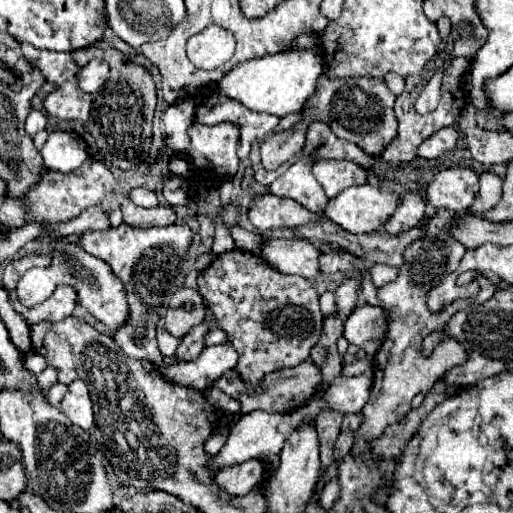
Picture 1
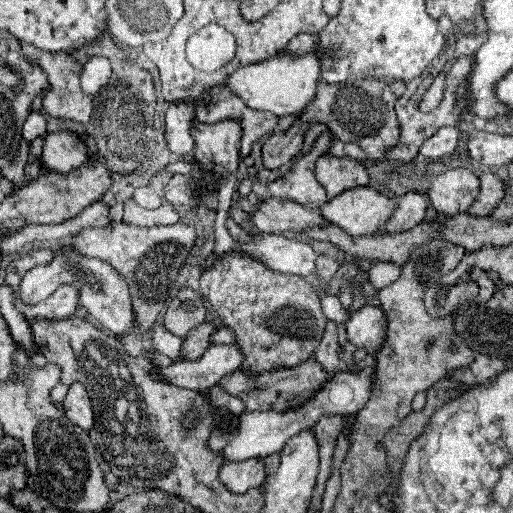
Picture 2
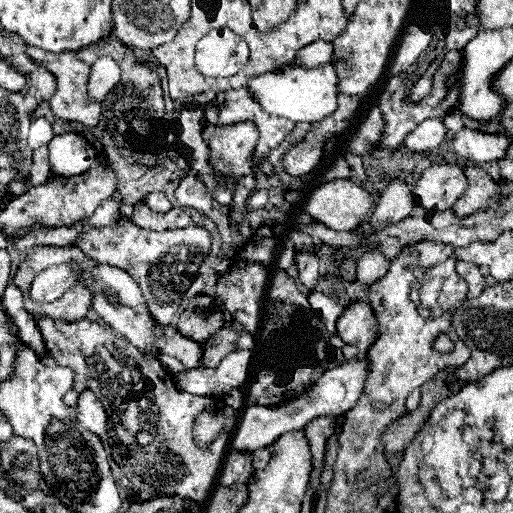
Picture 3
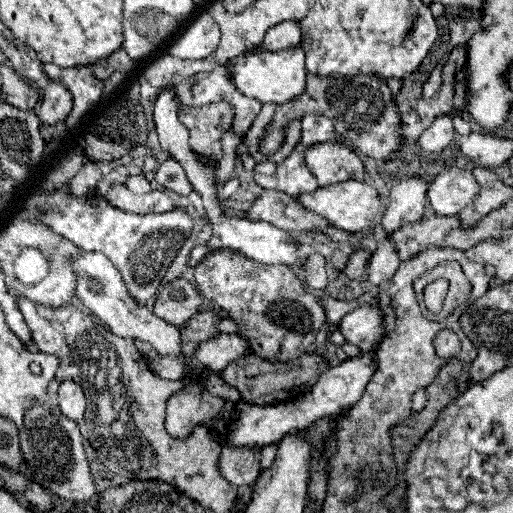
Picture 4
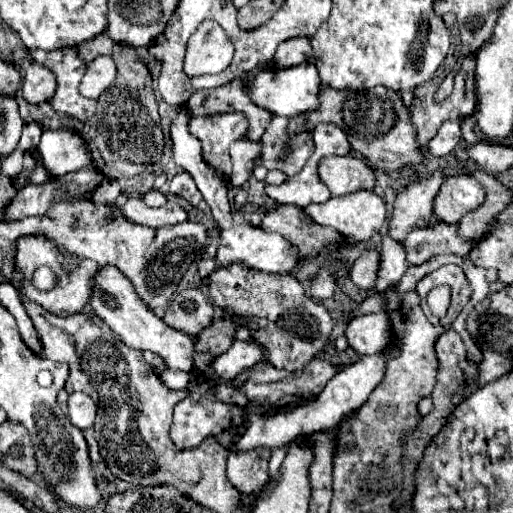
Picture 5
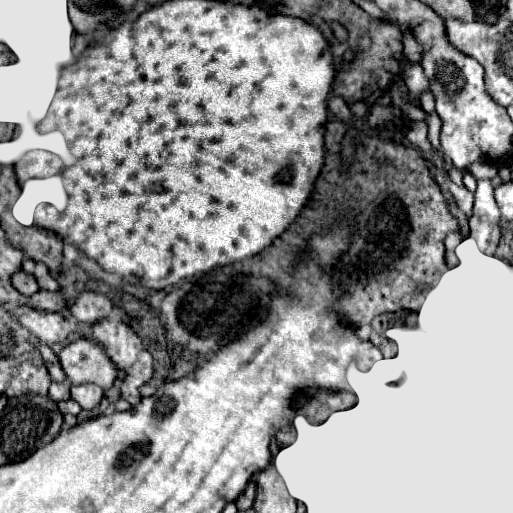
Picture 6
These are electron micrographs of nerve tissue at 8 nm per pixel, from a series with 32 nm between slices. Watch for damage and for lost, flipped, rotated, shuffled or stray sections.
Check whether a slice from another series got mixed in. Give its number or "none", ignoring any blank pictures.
6

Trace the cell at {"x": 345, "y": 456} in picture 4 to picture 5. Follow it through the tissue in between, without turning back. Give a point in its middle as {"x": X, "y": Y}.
{"x": 368, "y": 469}

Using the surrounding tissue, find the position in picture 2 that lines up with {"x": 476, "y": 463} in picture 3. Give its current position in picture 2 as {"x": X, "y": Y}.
{"x": 483, "y": 466}

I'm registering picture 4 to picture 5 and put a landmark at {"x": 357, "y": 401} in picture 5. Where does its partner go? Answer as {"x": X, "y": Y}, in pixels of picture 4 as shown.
{"x": 352, "y": 396}

